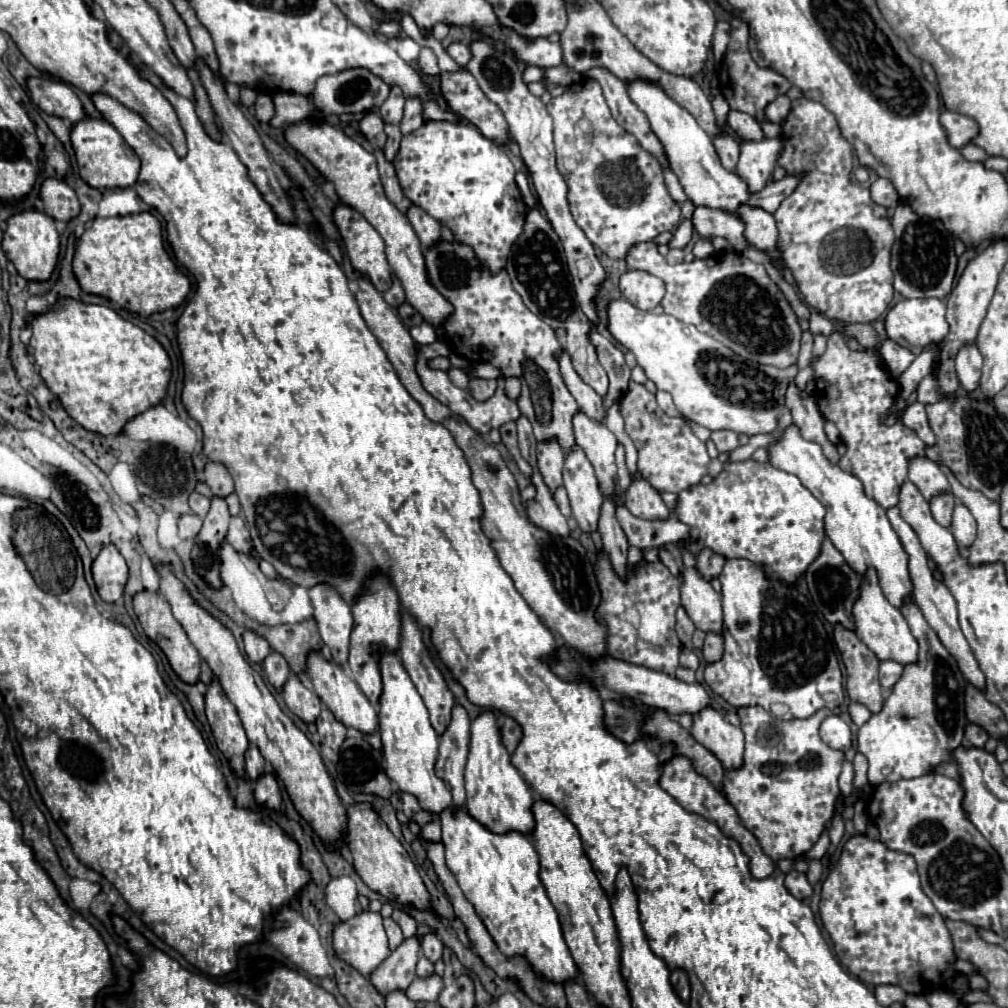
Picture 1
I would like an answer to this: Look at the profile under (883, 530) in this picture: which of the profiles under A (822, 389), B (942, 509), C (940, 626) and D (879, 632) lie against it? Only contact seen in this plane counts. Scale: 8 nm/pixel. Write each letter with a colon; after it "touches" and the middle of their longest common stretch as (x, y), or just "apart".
A: touches (862, 487)
B: apart
C: touches (905, 551)
D: touches (881, 587)

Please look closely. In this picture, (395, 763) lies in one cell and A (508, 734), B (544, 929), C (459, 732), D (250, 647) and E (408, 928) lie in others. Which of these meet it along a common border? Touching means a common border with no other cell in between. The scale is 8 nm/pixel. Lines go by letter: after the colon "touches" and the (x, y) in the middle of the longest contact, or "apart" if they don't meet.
A: apart
B: touches (446, 809)
C: touches (441, 777)
D: apart
E: apart

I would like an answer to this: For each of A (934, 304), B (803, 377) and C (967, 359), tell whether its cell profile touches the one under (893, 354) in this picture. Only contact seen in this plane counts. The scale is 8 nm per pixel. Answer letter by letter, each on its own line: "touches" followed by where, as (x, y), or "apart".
A: touches (899, 343)
B: apart
C: apart

